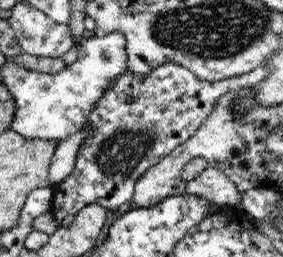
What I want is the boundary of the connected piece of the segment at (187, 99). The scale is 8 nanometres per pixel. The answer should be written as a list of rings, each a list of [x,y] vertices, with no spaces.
[[[175,63],[158,67],[144,79],[134,78],[134,72],[128,71],[105,92],[88,116],[87,125],[96,126],[96,130],[81,144],[73,172],[52,186],[50,212],[54,214],[59,231],[68,227],[77,212],[88,204],[95,203],[107,209],[127,205],[134,195],[136,180],[193,136],[208,120],[221,97],[241,88],[254,87],[266,72],[265,66],[258,66],[241,76],[209,82],[199,80],[193,72]]]

